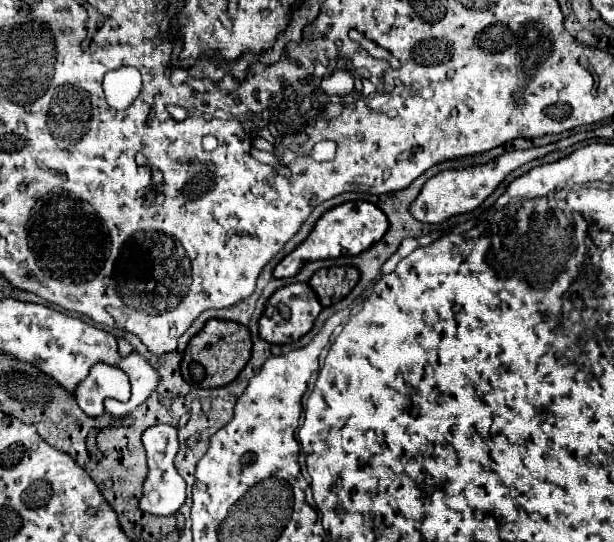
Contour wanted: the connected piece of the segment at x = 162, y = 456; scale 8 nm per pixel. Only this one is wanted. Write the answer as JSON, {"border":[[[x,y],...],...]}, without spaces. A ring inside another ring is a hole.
{"border":[[[169,424],[151,426],[143,432],[143,446],[147,450],[147,460],[175,460],[179,450],[177,428]]]}

